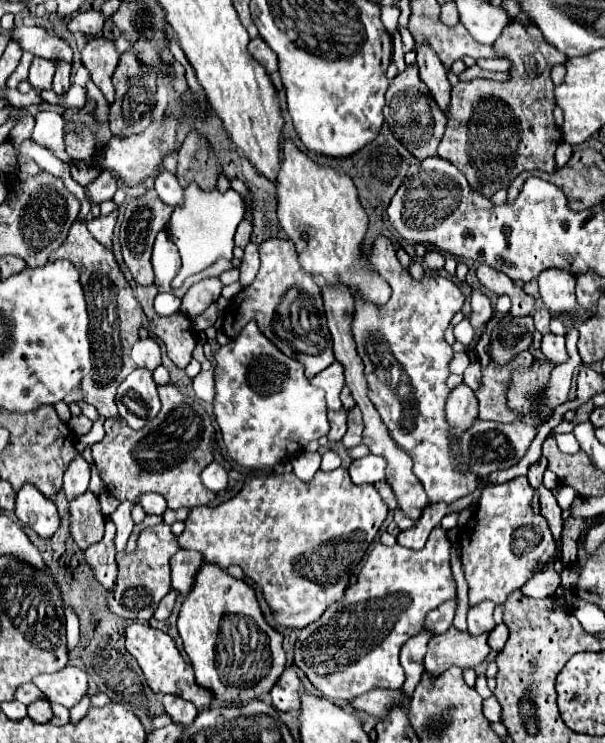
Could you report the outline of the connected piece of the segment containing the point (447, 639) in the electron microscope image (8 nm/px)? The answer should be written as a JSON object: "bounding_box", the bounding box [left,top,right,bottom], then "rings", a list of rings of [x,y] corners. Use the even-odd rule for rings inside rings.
{"bounding_box":[425,628,491,676],"rings":[[[449,628],[445,634],[433,636],[427,644],[425,654],[425,670],[433,676],[443,674],[451,666],[459,668],[477,668],[483,664],[491,652],[487,644],[489,632],[481,636],[473,636],[467,630]]]}

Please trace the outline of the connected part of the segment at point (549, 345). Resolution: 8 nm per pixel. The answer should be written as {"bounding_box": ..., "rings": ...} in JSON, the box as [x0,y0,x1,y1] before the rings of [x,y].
{"bounding_box":[541,334,569,364],"rings":[[[545,334],[541,342],[541,352],[555,364],[565,364],[569,360],[569,354],[565,350],[565,336]]]}

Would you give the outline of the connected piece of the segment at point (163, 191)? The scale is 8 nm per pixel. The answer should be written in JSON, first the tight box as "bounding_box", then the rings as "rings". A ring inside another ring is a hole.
{"bounding_box":[155,170,183,206],"rings":[[[163,170],[157,178],[155,178],[155,190],[159,194],[159,198],[169,204],[169,206],[177,206],[183,202],[183,190],[175,178],[175,174]]]}

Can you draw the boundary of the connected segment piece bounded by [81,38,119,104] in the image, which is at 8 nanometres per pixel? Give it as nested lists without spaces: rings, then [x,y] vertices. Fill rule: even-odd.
[[[91,38],[85,48],[81,50],[81,62],[89,70],[91,80],[97,84],[97,88],[105,94],[107,102],[113,102],[113,84],[111,76],[115,72],[115,66],[119,62],[119,54],[113,48],[111,40],[105,38]]]

